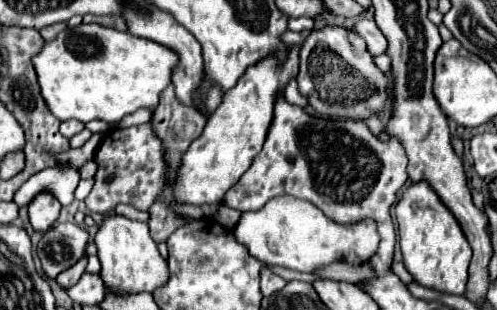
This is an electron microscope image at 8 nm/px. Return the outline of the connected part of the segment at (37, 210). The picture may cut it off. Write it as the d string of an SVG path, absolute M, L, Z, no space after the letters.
M41 192L29 202L29 220L35 230L49 230L59 218L61 204L51 192Z

